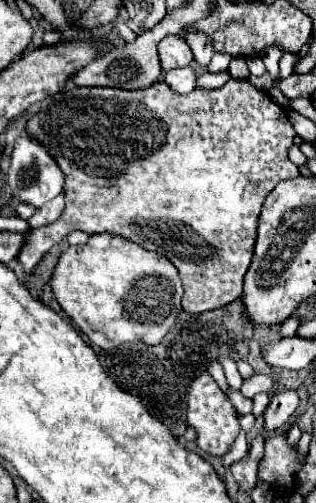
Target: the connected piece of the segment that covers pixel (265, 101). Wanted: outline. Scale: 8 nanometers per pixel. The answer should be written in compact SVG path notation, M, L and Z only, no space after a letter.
M232 78L222 88L216 88L216 90L194 88L186 96L170 90L166 82L156 82L150 88L136 90L136 92L134 90L120 90L120 88L72 88L72 90L62 90L60 98L50 98L34 110L34 114L26 122L26 132L28 132L30 138L34 138L44 148L48 146L50 156L56 160L58 168L64 172L64 178L66 178L66 182L64 182L66 206L64 206L64 212L60 214L60 218L56 222L30 232L28 244L22 248L22 252L18 256L18 260L24 266L24 276L30 276L30 272L38 264L38 258L42 258L52 246L56 246L62 238L66 238L74 230L80 230L80 232L86 232L86 234L102 234L102 232L120 234L126 240L142 246L144 250L164 254L178 268L182 284L184 284L182 310L190 312L190 314L200 314L200 312L206 312L206 310L222 308L222 306L234 302L242 294L242 278L244 278L244 274L250 266L250 260L252 260L252 250L254 250L254 242L256 242L256 222L258 222L258 216L260 216L262 202L278 182L282 182L286 178L300 176L298 166L292 164L290 158L288 158L288 148L292 146L292 140L294 140L296 132L294 132L294 128L292 128L292 124L286 116L286 110L280 108L276 102L272 102L268 92L262 92L262 90L254 88L248 80L234 80Z

